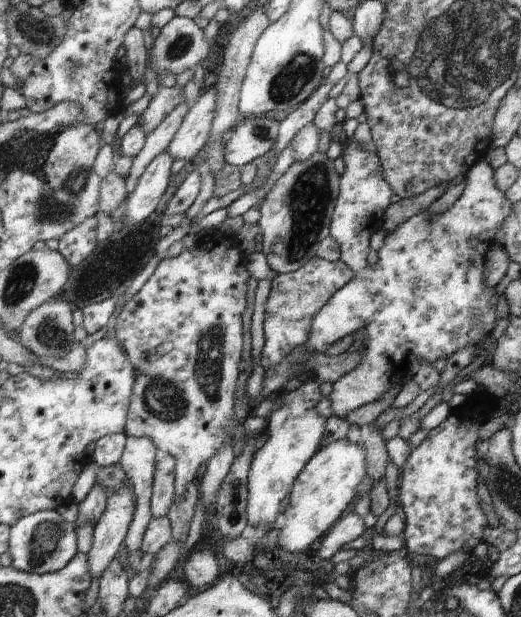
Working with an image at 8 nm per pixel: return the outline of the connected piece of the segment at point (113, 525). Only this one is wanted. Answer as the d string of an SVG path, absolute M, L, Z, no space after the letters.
M134 486L118 490L112 494L112 498L108 498L106 514L96 524L94 548L88 554L92 576L98 576L98 580L102 580L110 564L114 564L118 552L124 550L122 544L126 544L136 510L138 510L138 496Z

